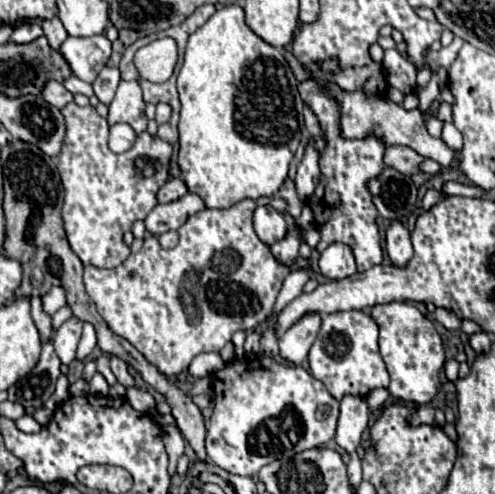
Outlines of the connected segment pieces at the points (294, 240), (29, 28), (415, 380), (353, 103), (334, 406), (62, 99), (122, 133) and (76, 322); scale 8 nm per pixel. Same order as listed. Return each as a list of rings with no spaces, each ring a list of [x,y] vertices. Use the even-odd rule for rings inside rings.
[[[296,227],[294,231],[288,231],[288,235],[286,235],[282,241],[278,241],[278,243],[274,243],[274,245],[270,247],[272,255],[274,255],[282,265],[286,265],[286,267],[294,265],[294,261],[298,259],[298,247],[300,247],[300,237],[298,237],[298,233],[300,233],[300,229]]]
[[[24,23],[20,27],[14,29],[12,33],[12,41],[14,43],[28,43],[28,41],[34,41],[42,35],[42,27],[36,25],[36,23]]]
[[[394,301],[376,305],[372,319],[380,327],[380,353],[390,373],[390,395],[404,403],[428,405],[440,389],[440,371],[444,367],[444,347],[432,321],[428,321],[414,305]]]
[[[334,89],[334,101],[342,105],[340,109],[340,121],[338,127],[342,129],[342,137],[346,139],[362,139],[362,137],[382,137],[382,143],[386,147],[390,145],[406,145],[418,151],[420,155],[438,161],[442,167],[450,167],[454,151],[442,141],[434,139],[422,119],[422,113],[418,109],[406,111],[402,105],[390,101],[388,97],[366,97],[362,89],[356,91],[344,91],[344,89]]]
[[[266,355],[236,357],[212,375],[214,411],[206,433],[206,451],[212,463],[234,475],[256,475],[264,465],[276,459],[290,459],[312,447],[328,443],[336,433],[338,401],[300,365],[278,363]]]
[[[48,81],[46,87],[42,89],[42,97],[44,97],[50,105],[54,105],[54,107],[58,107],[58,109],[64,109],[68,103],[74,101],[74,95],[72,95],[62,83],[58,83],[58,81]]]
[[[116,123],[114,127],[110,127],[110,139],[108,145],[114,153],[124,153],[128,151],[136,141],[136,133],[130,125],[126,123]]]
[[[70,317],[56,329],[54,333],[54,349],[64,365],[70,365],[72,359],[76,359],[76,347],[82,335],[82,321],[78,317]]]

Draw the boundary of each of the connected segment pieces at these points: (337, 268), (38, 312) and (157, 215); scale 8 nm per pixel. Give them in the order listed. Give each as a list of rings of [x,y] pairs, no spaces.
[[[342,243],[328,245],[320,255],[320,273],[328,279],[344,279],[356,273],[352,249]]]
[[[32,297],[32,319],[40,331],[42,341],[48,341],[52,337],[52,317],[48,313],[44,313],[42,309],[42,297]]]
[[[186,193],[178,201],[172,201],[166,205],[156,205],[148,213],[144,223],[152,235],[162,235],[164,231],[180,229],[184,225],[186,217],[190,217],[202,209],[204,209],[204,201],[194,193]]]

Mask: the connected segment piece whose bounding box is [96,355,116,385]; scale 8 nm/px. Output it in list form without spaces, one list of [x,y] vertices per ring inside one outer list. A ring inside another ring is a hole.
[[[100,355],[100,357],[96,359],[96,365],[98,365],[98,371],[106,377],[106,381],[108,381],[110,385],[114,385],[114,383],[116,383],[116,377],[114,377],[114,373],[110,371],[110,357]]]

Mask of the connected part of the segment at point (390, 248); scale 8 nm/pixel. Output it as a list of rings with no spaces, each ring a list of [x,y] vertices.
[[[392,223],[386,231],[386,253],[396,267],[406,265],[414,255],[410,243],[410,231],[402,223]]]

